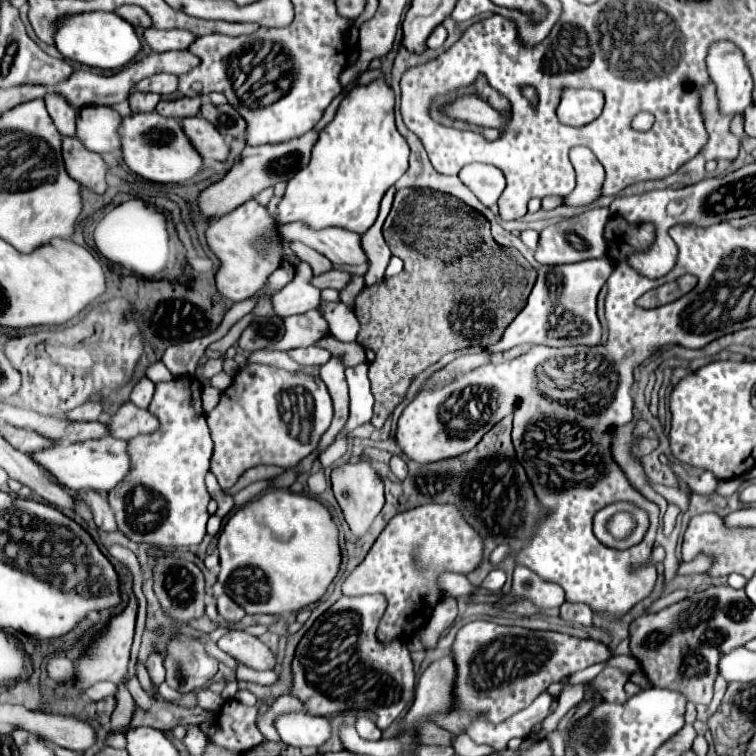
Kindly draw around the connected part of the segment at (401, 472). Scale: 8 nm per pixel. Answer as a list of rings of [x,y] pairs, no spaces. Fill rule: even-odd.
[[[397,455],[391,457],[391,473],[395,475],[397,481],[405,479],[405,475],[407,475],[407,465],[405,465],[405,461],[403,461],[401,457],[397,457]]]

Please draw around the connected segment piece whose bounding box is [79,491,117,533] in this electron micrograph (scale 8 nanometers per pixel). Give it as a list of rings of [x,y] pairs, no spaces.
[[[81,491],[79,495],[81,495],[81,501],[93,509],[95,525],[105,533],[115,533],[117,523],[115,523],[115,515],[113,515],[113,509],[109,507],[107,499],[97,491]]]

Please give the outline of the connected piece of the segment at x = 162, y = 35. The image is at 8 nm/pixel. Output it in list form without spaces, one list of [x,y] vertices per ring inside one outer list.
[[[147,29],[143,39],[149,43],[149,47],[157,53],[163,51],[183,51],[187,49],[197,37],[187,31],[187,29],[167,29],[167,31],[159,31],[159,29]]]

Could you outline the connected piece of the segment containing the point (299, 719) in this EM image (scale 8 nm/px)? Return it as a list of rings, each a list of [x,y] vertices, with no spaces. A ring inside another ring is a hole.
[[[287,713],[275,719],[283,743],[293,747],[321,747],[331,739],[331,725],[325,717],[309,713]]]

